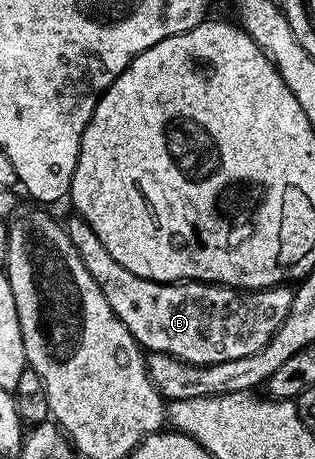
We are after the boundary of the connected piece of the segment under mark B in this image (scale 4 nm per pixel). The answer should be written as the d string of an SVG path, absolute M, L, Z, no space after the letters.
M73 217L73 220L67 223L67 230L87 273L91 273L103 297L107 297L107 305L111 305L115 317L119 317L119 321L127 325L131 337L135 337L135 341L146 352L158 351L200 367L215 365L221 361L235 361L239 357L251 357L251 353L259 353L259 349L267 346L291 309L293 291L288 286L267 287L263 291L247 291L235 287L222 287L220 283L196 281L156 283L123 269L123 265L119 265L115 257L111 257L111 253L103 249L103 241L95 237L87 221Z

